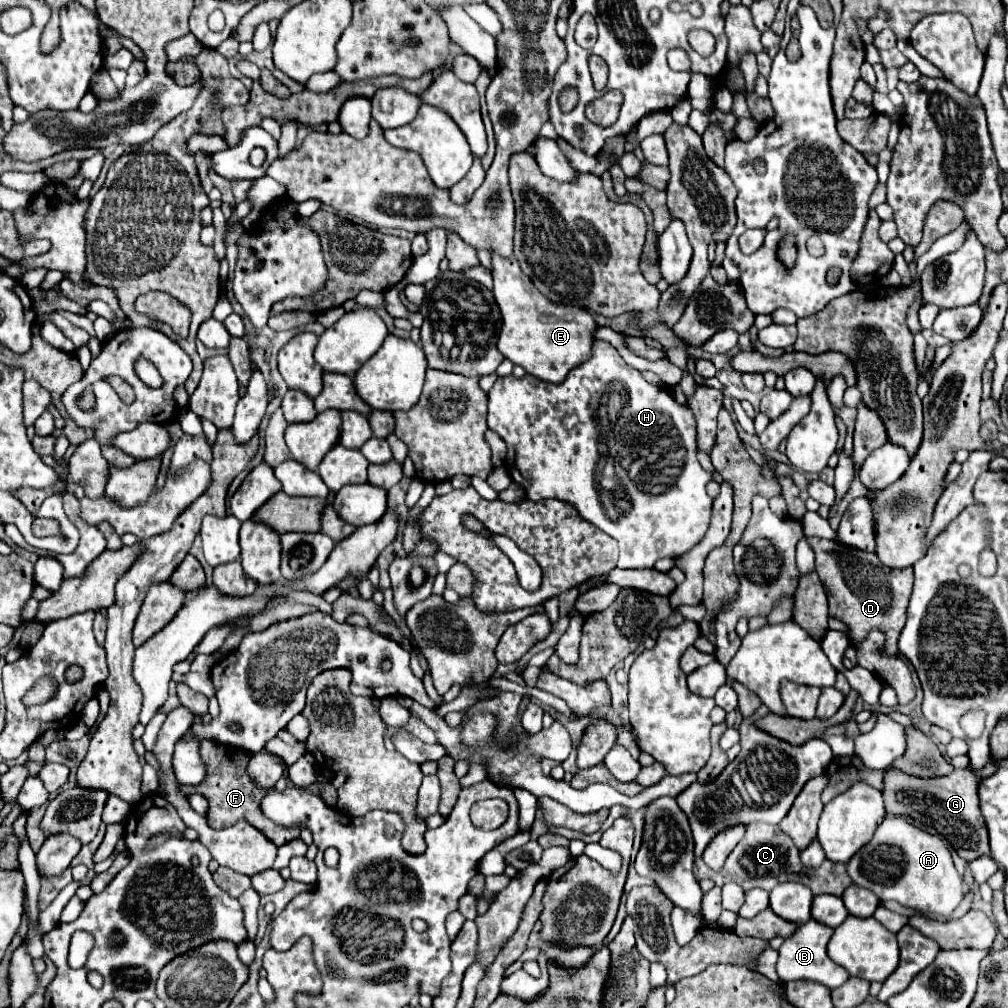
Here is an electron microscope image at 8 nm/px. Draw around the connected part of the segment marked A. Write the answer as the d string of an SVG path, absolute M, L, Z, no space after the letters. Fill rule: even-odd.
M887 815L873 839L853 855L847 873L855 885L873 891L881 901L899 901L925 915L949 917L963 901L963 879L957 873L947 841L905 821Z

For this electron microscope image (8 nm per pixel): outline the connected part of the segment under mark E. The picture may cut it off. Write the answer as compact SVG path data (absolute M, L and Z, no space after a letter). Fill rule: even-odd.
M493 255L493 295L503 315L503 327L499 333L497 349L513 363L521 365L527 373L537 379L561 383L567 373L585 363L591 355L591 331L597 327L595 319L583 307L553 303L537 287L533 287L531 279L523 275L517 259L505 259Z

